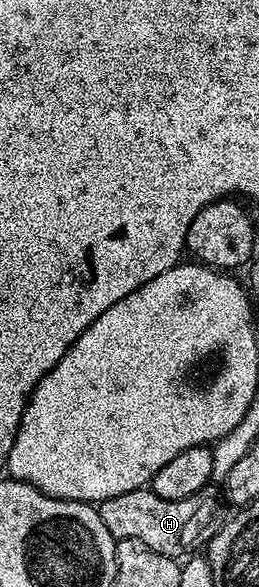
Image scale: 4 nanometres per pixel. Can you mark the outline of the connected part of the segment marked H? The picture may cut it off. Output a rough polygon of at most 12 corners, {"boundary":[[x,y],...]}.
{"boundary":[[149,486],[100,501],[116,541],[184,557],[227,519],[210,486],[159,498]]}

